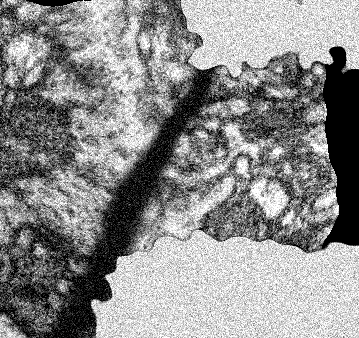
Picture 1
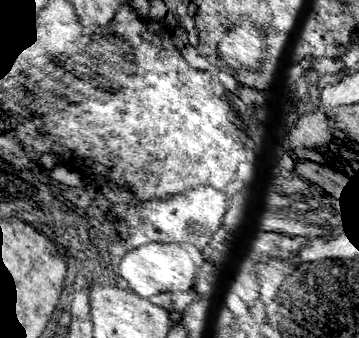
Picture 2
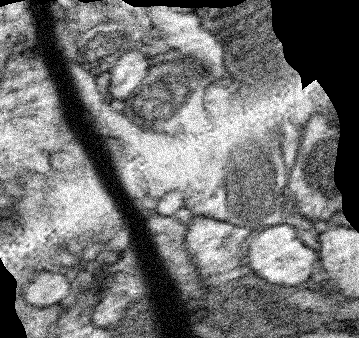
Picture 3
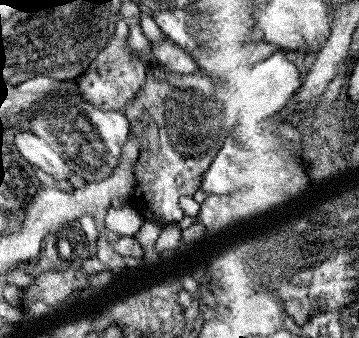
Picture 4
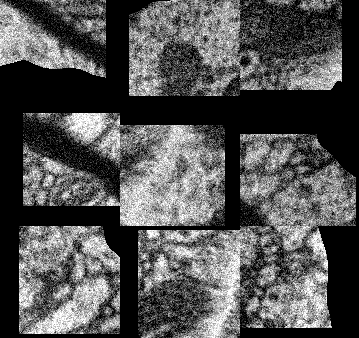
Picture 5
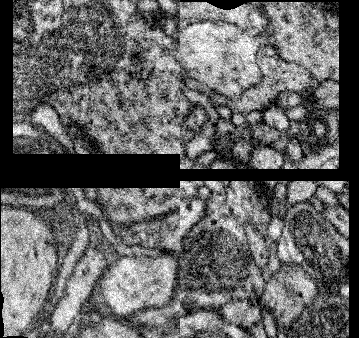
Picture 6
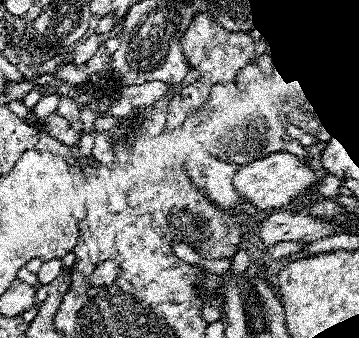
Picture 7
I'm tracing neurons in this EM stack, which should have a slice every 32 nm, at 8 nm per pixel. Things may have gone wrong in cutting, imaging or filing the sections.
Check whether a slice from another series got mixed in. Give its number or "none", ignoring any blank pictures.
5

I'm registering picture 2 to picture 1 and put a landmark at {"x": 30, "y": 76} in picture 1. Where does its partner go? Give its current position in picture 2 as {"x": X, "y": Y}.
{"x": 102, "y": 17}

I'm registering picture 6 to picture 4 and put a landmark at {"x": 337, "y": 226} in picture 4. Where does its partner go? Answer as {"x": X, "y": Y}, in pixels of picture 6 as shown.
{"x": 45, "y": 63}

